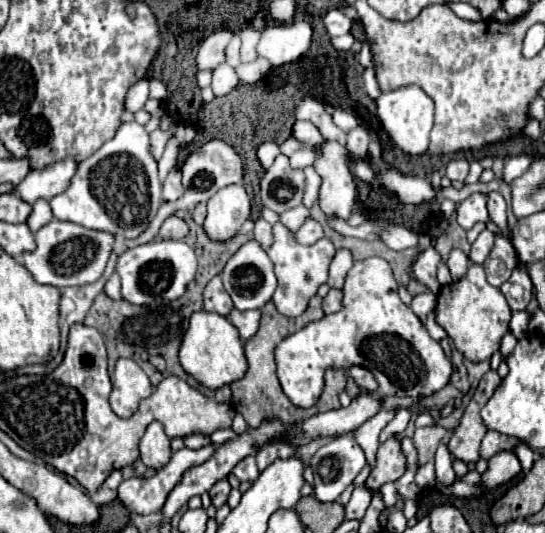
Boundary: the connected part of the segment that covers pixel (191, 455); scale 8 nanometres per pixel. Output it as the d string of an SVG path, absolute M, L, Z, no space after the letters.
M209 444L201 450L189 450L189 448L183 448L183 450L177 450L173 452L169 464L165 468L161 468L155 476L151 478L129 478L129 480L123 480L117 488L117 494L119 494L119 500L123 502L123 506L129 510L129 512L135 512L135 514L151 514L151 512L159 512L165 503L165 500L175 488L175 484L181 480L183 472L189 470L191 466L197 466L197 464L203 464L205 460L211 458L211 454L215 452L217 446Z

